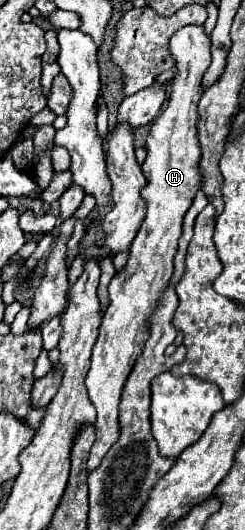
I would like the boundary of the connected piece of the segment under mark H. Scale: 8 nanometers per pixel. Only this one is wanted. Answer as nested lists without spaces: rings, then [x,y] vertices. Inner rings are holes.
[[[184,26],[184,30],[180,30],[180,34],[176,34],[176,38],[172,38],[170,50],[172,50],[172,56],[176,58],[178,74],[174,76],[174,80],[170,84],[168,106],[164,108],[164,112],[160,112],[160,116],[154,120],[154,124],[150,128],[148,142],[146,142],[148,156],[146,156],[146,162],[142,164],[142,170],[148,174],[148,182],[150,182],[142,192],[142,198],[146,200],[146,216],[144,216],[144,222],[142,222],[142,226],[140,226],[140,230],[138,230],[138,234],[130,246],[130,256],[128,256],[126,266],[120,272],[116,272],[116,276],[112,278],[112,282],[108,286],[110,306],[102,316],[100,336],[98,336],[96,346],[94,346],[92,366],[90,366],[88,376],[86,376],[88,396],[90,396],[90,402],[94,404],[94,408],[98,412],[96,442],[94,442],[90,456],[88,456],[88,462],[86,462],[88,474],[100,466],[108,448],[118,440],[118,434],[120,434],[118,404],[120,404],[122,388],[128,380],[128,374],[132,372],[132,366],[136,364],[136,358],[140,354],[140,346],[144,344],[144,338],[148,336],[148,334],[144,334],[144,314],[148,314],[148,310],[152,310],[152,302],[156,302],[156,298],[164,292],[164,286],[172,278],[176,244],[178,244],[178,238],[182,234],[182,218],[184,218],[186,210],[190,208],[190,204],[198,192],[198,186],[200,186],[200,172],[198,172],[200,146],[196,146],[196,102],[202,96],[200,78],[202,78],[202,74],[210,62],[210,38],[204,34],[202,26]]]

